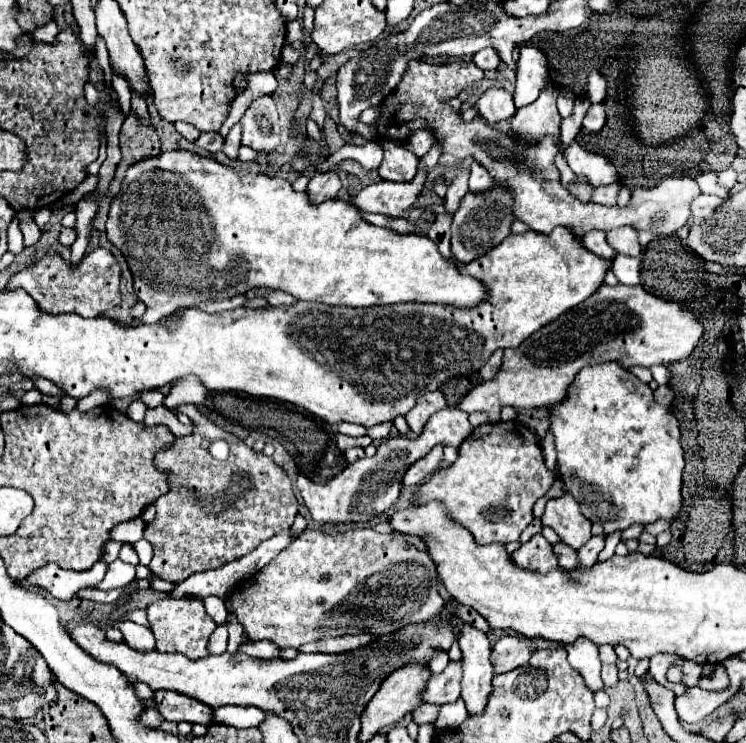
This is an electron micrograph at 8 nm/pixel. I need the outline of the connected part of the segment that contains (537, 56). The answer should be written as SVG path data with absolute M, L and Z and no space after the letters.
M528 45L520 48L518 70L516 70L516 90L514 104L522 108L534 102L546 84L549 75L547 57L539 48Z

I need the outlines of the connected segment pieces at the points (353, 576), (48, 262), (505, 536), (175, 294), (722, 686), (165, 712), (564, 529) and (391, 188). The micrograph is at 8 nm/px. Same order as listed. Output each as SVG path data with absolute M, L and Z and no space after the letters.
M372 528L336 536L304 530L254 580L238 586L226 600L226 608L236 614L250 640L272 640L278 648L298 648L312 640L344 634L392 634L406 624L434 618L442 606L436 566L428 554L410 544L402 534L378 534Z
M96 248L84 260L72 268L66 264L58 254L46 254L38 264L14 274L8 282L8 290L22 288L26 290L34 302L44 310L46 314L58 314L58 312L72 312L80 314L82 318L94 318L96 314L104 314L106 310L120 304L120 266L116 258L106 248Z
M514 420L482 424L474 428L474 432L460 446L458 460L452 466L434 472L430 482L420 486L418 496L414 498L414 506L440 500L448 508L450 516L472 532L478 544L492 544L492 542L508 544L508 542L516 542L520 538L520 532L534 520L532 506L536 504L538 498L546 496L546 492L552 488L556 478L560 478L560 472L556 468L554 470L546 468L542 448L538 446L538 436L532 430L528 430L524 424L522 428Z
M186 150L162 152L156 158L146 158L146 160L136 162L134 166L130 166L126 172L126 178L122 182L120 196L122 196L122 202L118 198L112 200L108 224L106 224L106 234L108 234L108 240L118 250L122 250L122 254L126 256L128 266L134 274L134 294L146 304L146 314L142 314L140 318L134 318L130 326L138 326L138 322L154 324L160 318L172 314L180 306L192 308L194 304L230 298L230 296L248 292L250 288L258 288L258 286L288 292L288 294L296 296L298 300L312 300L312 302L322 302L322 304L332 304L332 306L352 306L352 308L368 308L368 306L398 304L398 302L428 302L428 304L450 304L456 308L470 308L470 306L476 306L486 296L486 288L480 286L480 282L474 280L472 276L462 276L458 272L458 268L454 266L454 262L450 262L448 258L442 258L436 244L426 236L398 234L390 228L366 224L360 218L360 210L346 200L332 198L332 200L326 200L326 202L314 206L314 204L310 204L310 200L304 192L294 192L290 182L284 178L272 178L272 176L266 176L260 172L250 172L244 168L240 168L240 170L228 168L228 166L218 164L212 158L202 158L202 156L186 152Z
M716 664L710 676L702 676L702 678L700 678L700 684L698 684L698 686L704 688L704 690L720 692L720 690L726 690L726 688L730 686L730 680L728 680L726 670L724 670L720 664Z
M170 690L156 692L156 708L170 722L192 722L192 724L210 724L212 708L196 702L196 698L188 698L186 694L176 694Z
M562 494L560 498L548 500L542 524L550 526L560 540L574 550L592 538L590 520L580 512L580 506L572 494Z
M421 157L418 158L418 172L414 182L376 182L366 186L358 196L354 196L354 204L364 212L376 212L388 218L404 218L406 212L416 202L418 194L424 186L427 174L422 168Z

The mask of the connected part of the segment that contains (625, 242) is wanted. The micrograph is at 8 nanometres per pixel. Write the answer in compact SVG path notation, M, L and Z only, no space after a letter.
M622 226L616 230L608 232L608 244L618 252L618 254L628 254L628 256L640 256L640 244L638 244L638 232L632 226Z

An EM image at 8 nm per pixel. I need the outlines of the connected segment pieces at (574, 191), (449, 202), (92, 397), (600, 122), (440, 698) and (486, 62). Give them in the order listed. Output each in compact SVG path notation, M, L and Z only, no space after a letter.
M580 176L580 178L578 178L578 184L570 186L568 190L570 190L570 194L572 194L574 198L578 198L580 202L584 202L584 204L586 204L586 202L590 202L590 194L592 194L592 190L594 190L594 188L586 182L586 178L582 178L582 176Z
M460 168L452 186L446 192L446 198L444 198L444 206L450 214L454 214L460 208L460 202L462 202L464 194L468 194L468 170Z
M90 392L86 398L82 398L78 402L78 410L92 410L96 406L102 406L102 404L108 404L110 402L110 392Z
M605 103L592 104L584 118L582 128L586 132L598 132L606 123Z
M450 662L442 674L428 678L422 704L456 702L460 698L460 678L462 678L462 662Z
M484 48L474 54L474 64L478 64L478 68L482 68L482 70L496 70L500 66L500 62L502 60L494 48Z

